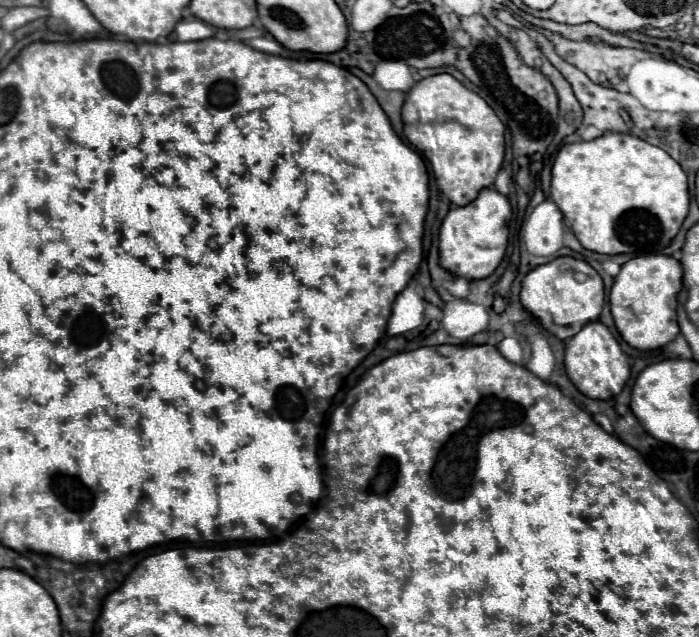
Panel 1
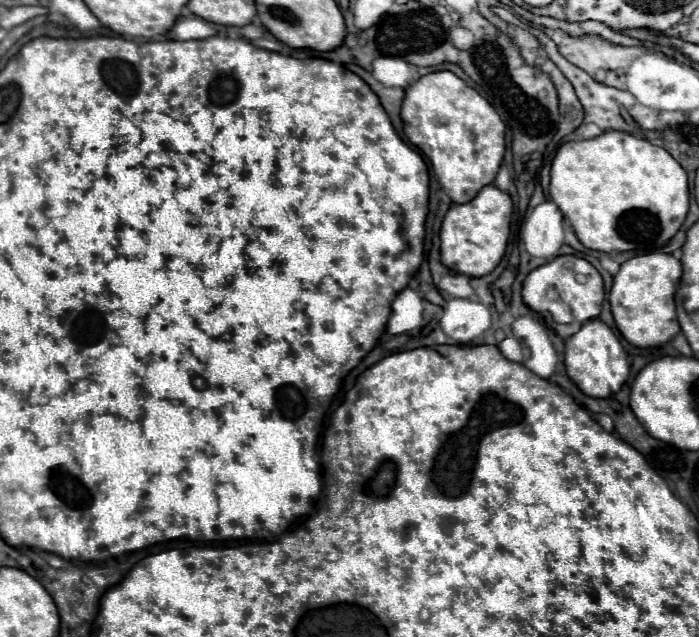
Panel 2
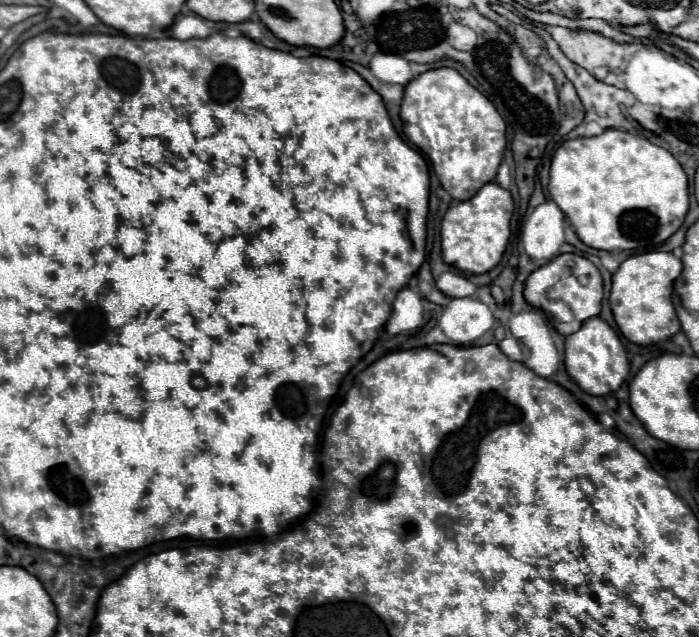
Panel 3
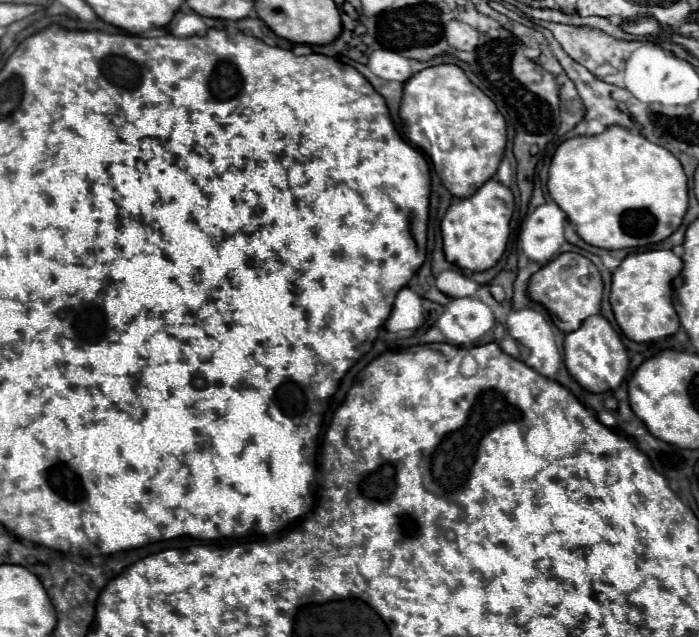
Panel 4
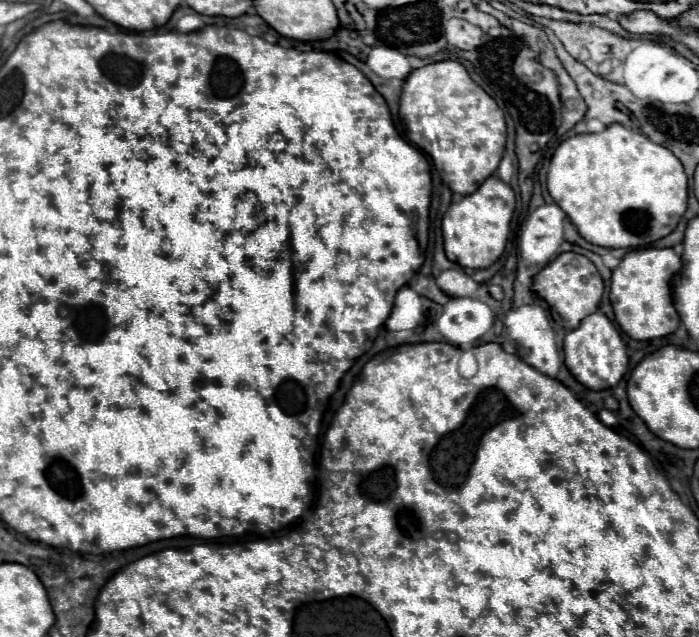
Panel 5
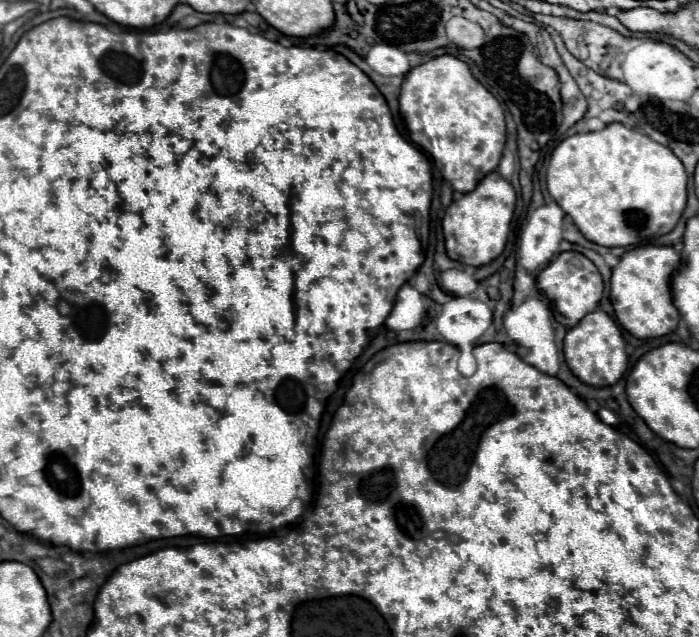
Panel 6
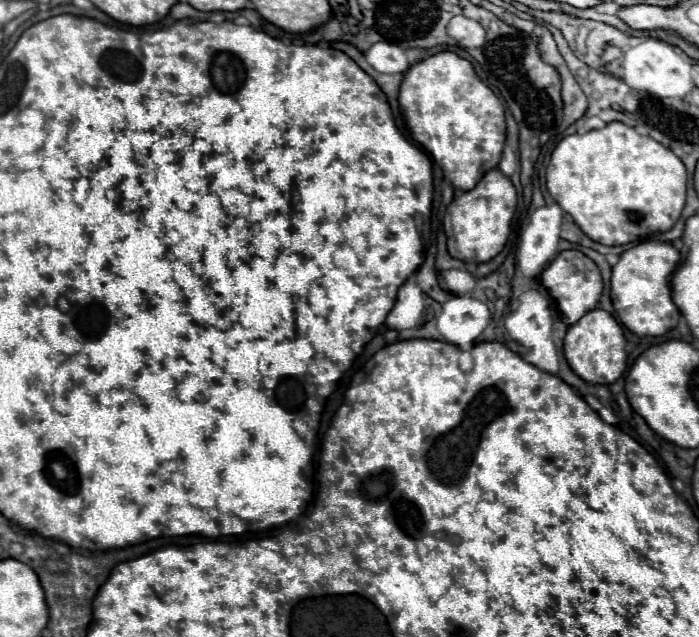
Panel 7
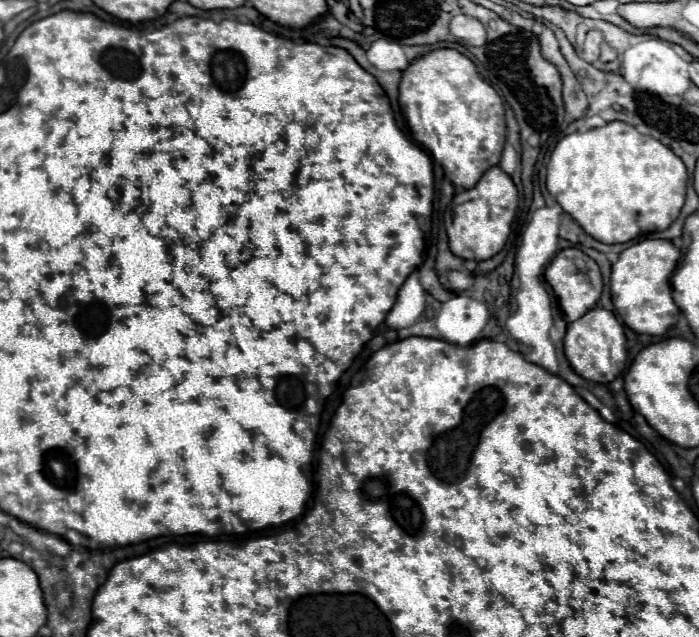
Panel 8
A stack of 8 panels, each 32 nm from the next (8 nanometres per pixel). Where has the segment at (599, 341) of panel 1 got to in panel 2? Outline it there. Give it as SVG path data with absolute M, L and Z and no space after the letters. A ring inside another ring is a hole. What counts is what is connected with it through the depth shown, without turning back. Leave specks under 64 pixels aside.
M600 318L584 322L576 334L566 338L564 364L568 376L576 382L576 386L592 398L608 398L616 394L630 375L630 364L620 340Z

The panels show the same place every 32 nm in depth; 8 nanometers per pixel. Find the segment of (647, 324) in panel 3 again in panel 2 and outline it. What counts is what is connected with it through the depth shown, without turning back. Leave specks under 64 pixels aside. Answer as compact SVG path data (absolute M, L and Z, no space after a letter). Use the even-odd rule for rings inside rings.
M650 252L626 260L618 274L614 276L614 286L610 290L610 306L620 334L638 348L660 346L672 340L680 332L676 318L674 292L678 288L678 278L682 276L682 264L672 254Z

